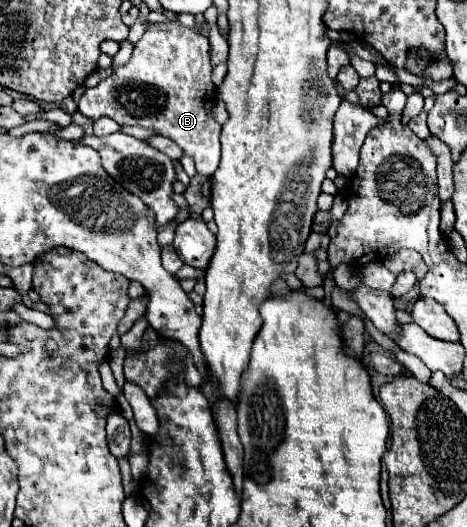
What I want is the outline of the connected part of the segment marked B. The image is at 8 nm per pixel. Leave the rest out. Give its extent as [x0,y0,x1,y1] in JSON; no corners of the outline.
[77,20,221,176]

